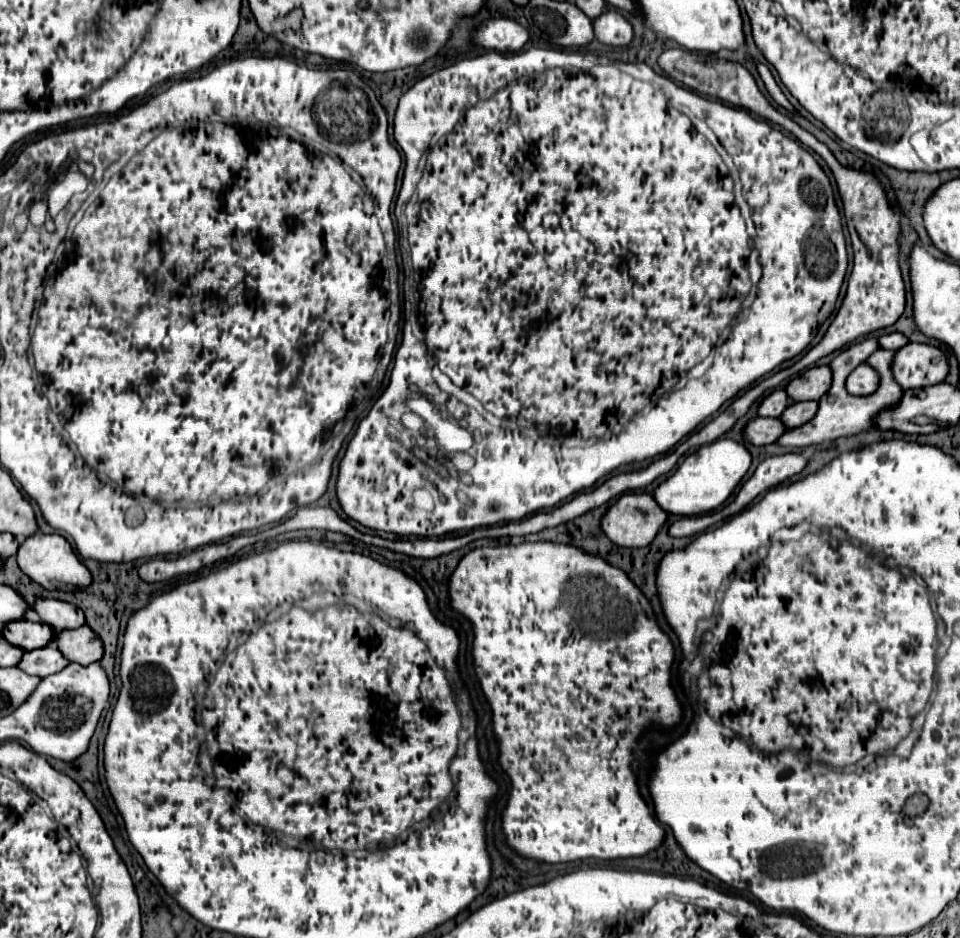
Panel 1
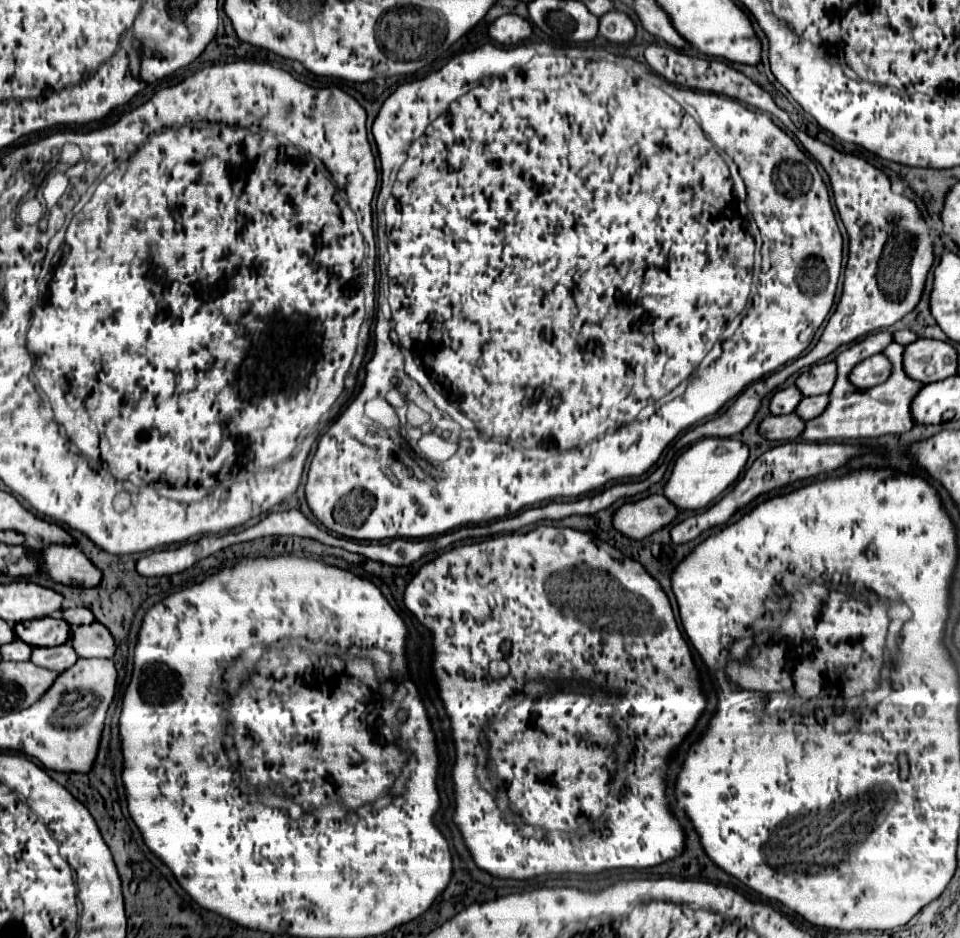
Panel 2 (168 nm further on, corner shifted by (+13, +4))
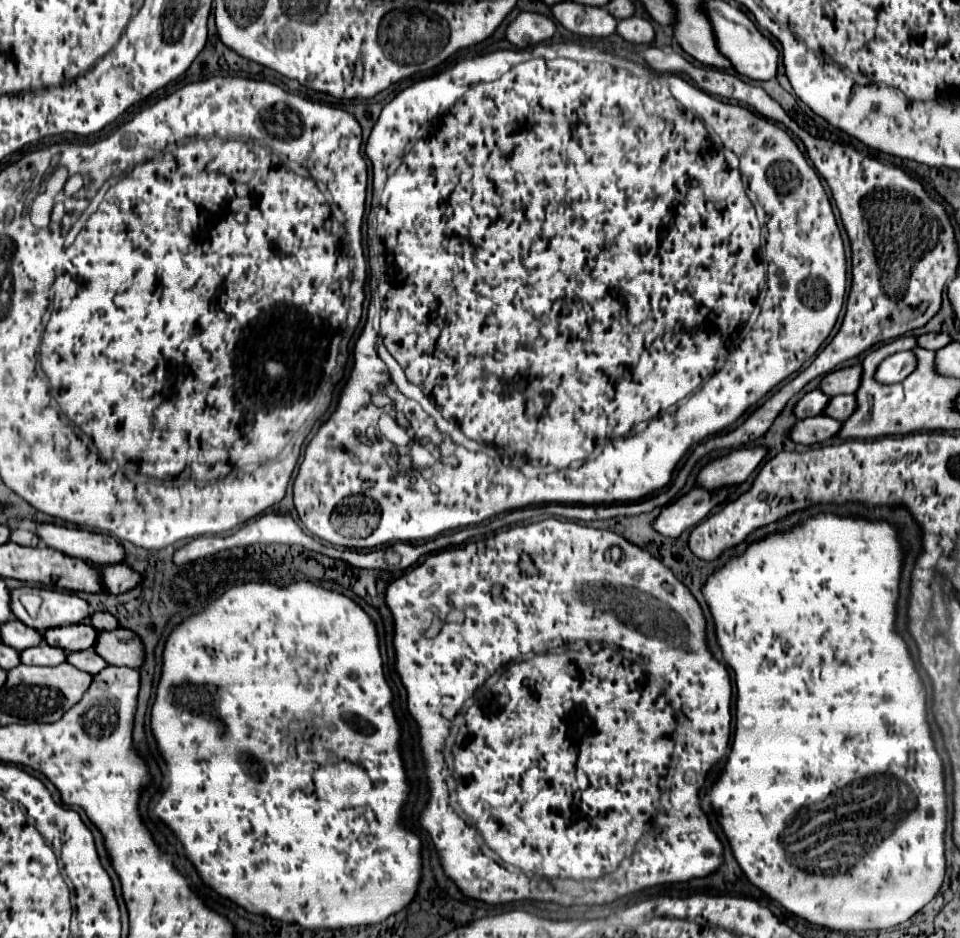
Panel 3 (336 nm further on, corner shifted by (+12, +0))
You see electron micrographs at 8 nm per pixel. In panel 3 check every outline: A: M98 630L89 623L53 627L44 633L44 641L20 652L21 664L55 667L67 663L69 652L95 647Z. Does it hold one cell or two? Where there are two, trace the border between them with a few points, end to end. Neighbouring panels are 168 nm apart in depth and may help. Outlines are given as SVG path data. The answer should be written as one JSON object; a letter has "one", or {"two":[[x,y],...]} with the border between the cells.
{"A":{"two":[[44,642],[48,642],[53,646],[59,646],[68,652]]}}

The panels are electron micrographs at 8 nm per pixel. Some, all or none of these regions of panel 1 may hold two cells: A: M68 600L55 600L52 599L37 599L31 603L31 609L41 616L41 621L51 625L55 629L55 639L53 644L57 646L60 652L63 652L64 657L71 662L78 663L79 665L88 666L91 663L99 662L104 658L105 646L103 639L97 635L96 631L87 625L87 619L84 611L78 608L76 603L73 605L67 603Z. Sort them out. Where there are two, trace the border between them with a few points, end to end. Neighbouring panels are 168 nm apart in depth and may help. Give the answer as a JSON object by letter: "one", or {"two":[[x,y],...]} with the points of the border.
{"A":{"two":[[86,624],[75,628],[62,629],[57,632]]}}

